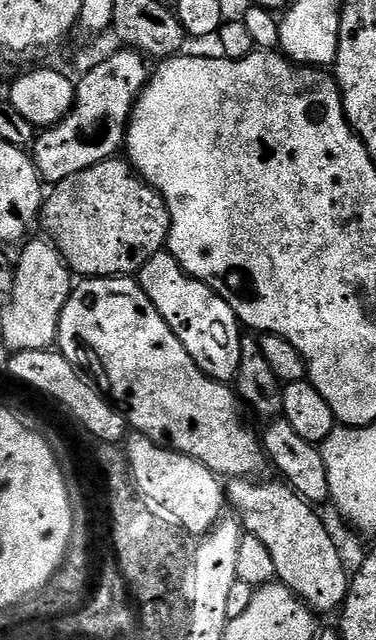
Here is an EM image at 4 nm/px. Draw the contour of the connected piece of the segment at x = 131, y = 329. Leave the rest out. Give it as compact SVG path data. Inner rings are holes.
M103 276L100 278L82 279L74 287L73 293L69 295L67 306L63 306L63 314L59 318L56 347L67 358L67 362L77 365L78 369L82 373L87 374L88 379L120 409L127 421L128 427L134 433L146 436L148 440L154 440L159 445L166 444L174 452L181 452L185 456L190 456L199 462L203 462L203 466L207 466L222 478L260 477L259 474L264 470L265 462L267 464L267 455L265 449L262 447L262 441L259 439L258 433L249 432L248 426L241 421L241 416L237 413L239 400L235 395L234 389L226 386L220 380L212 380L207 373L199 370L199 366L191 358L191 354L187 354L183 342L179 342L179 338L175 338L171 326L167 326L167 322L161 317L159 310L155 310L151 298L147 298L147 294L142 290L140 283L136 279L126 278L124 276Z

